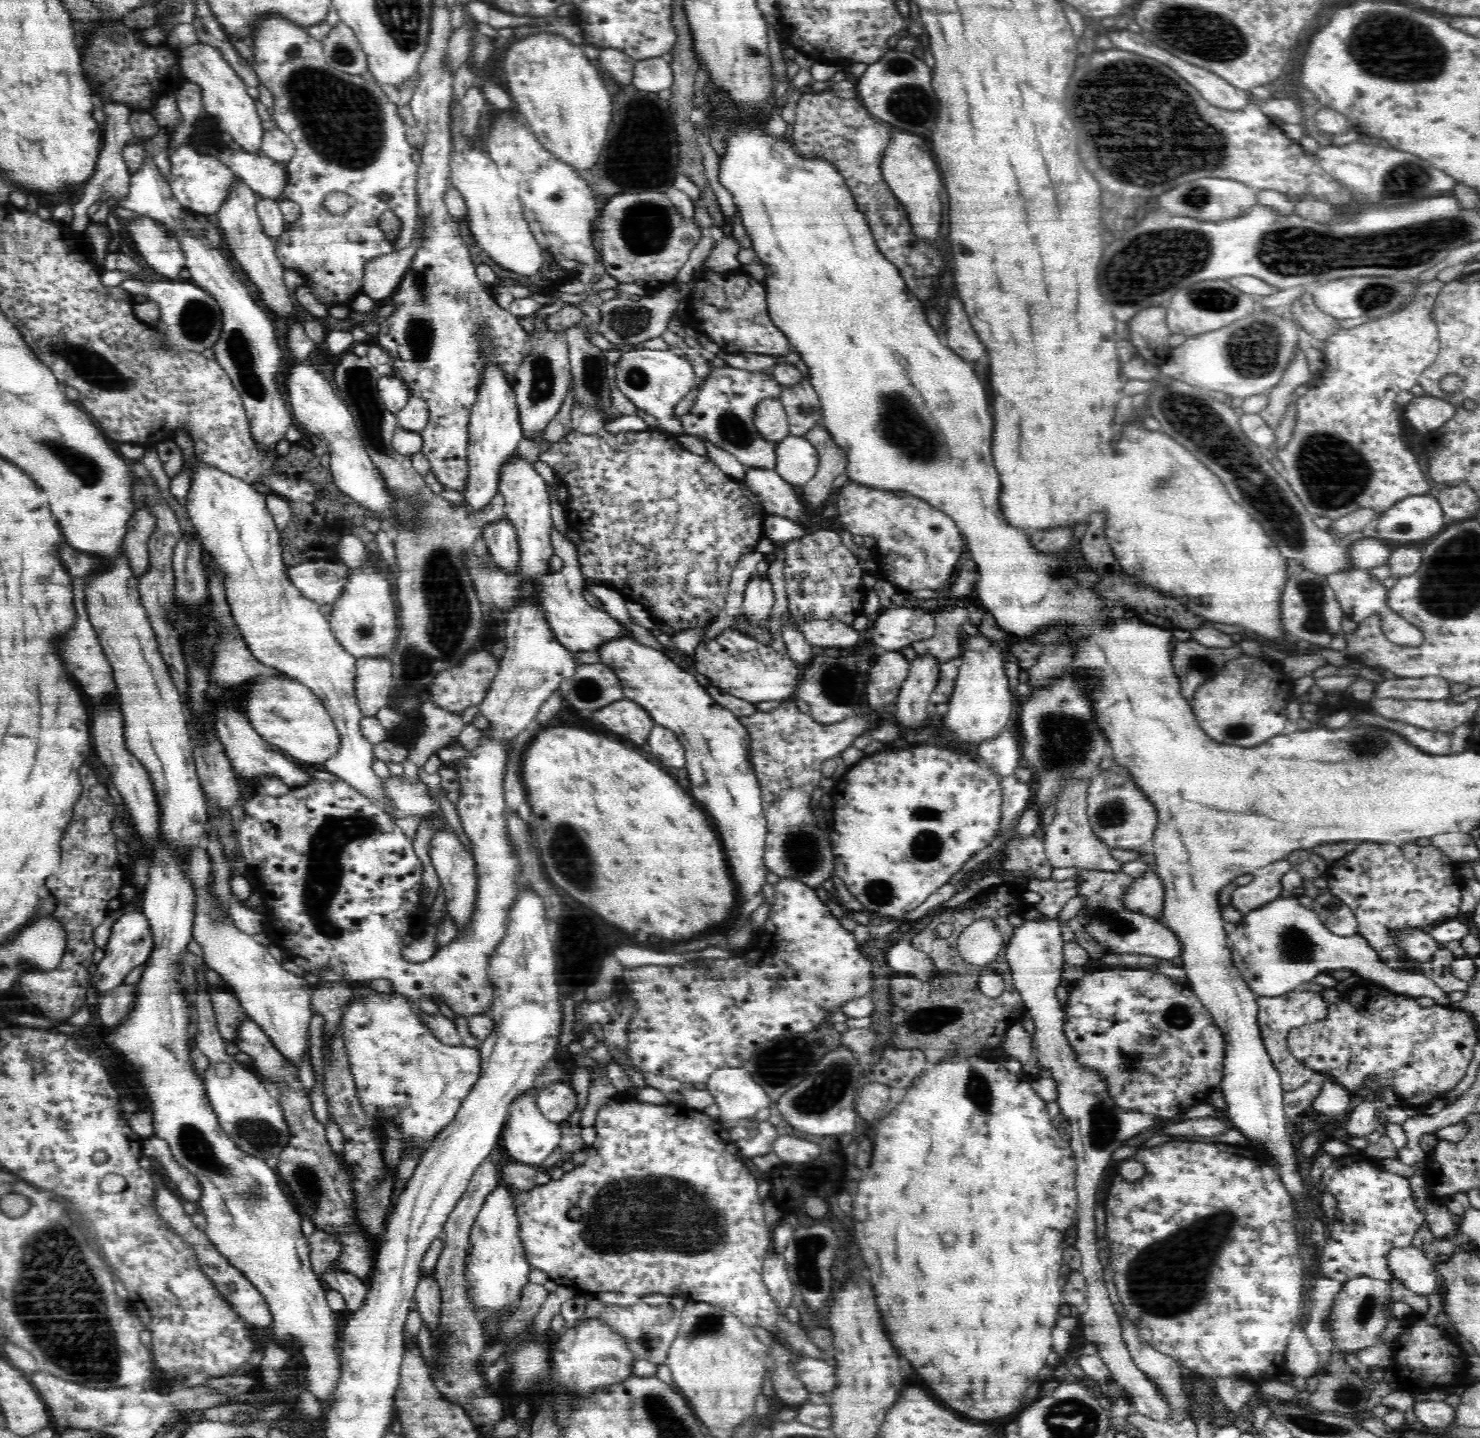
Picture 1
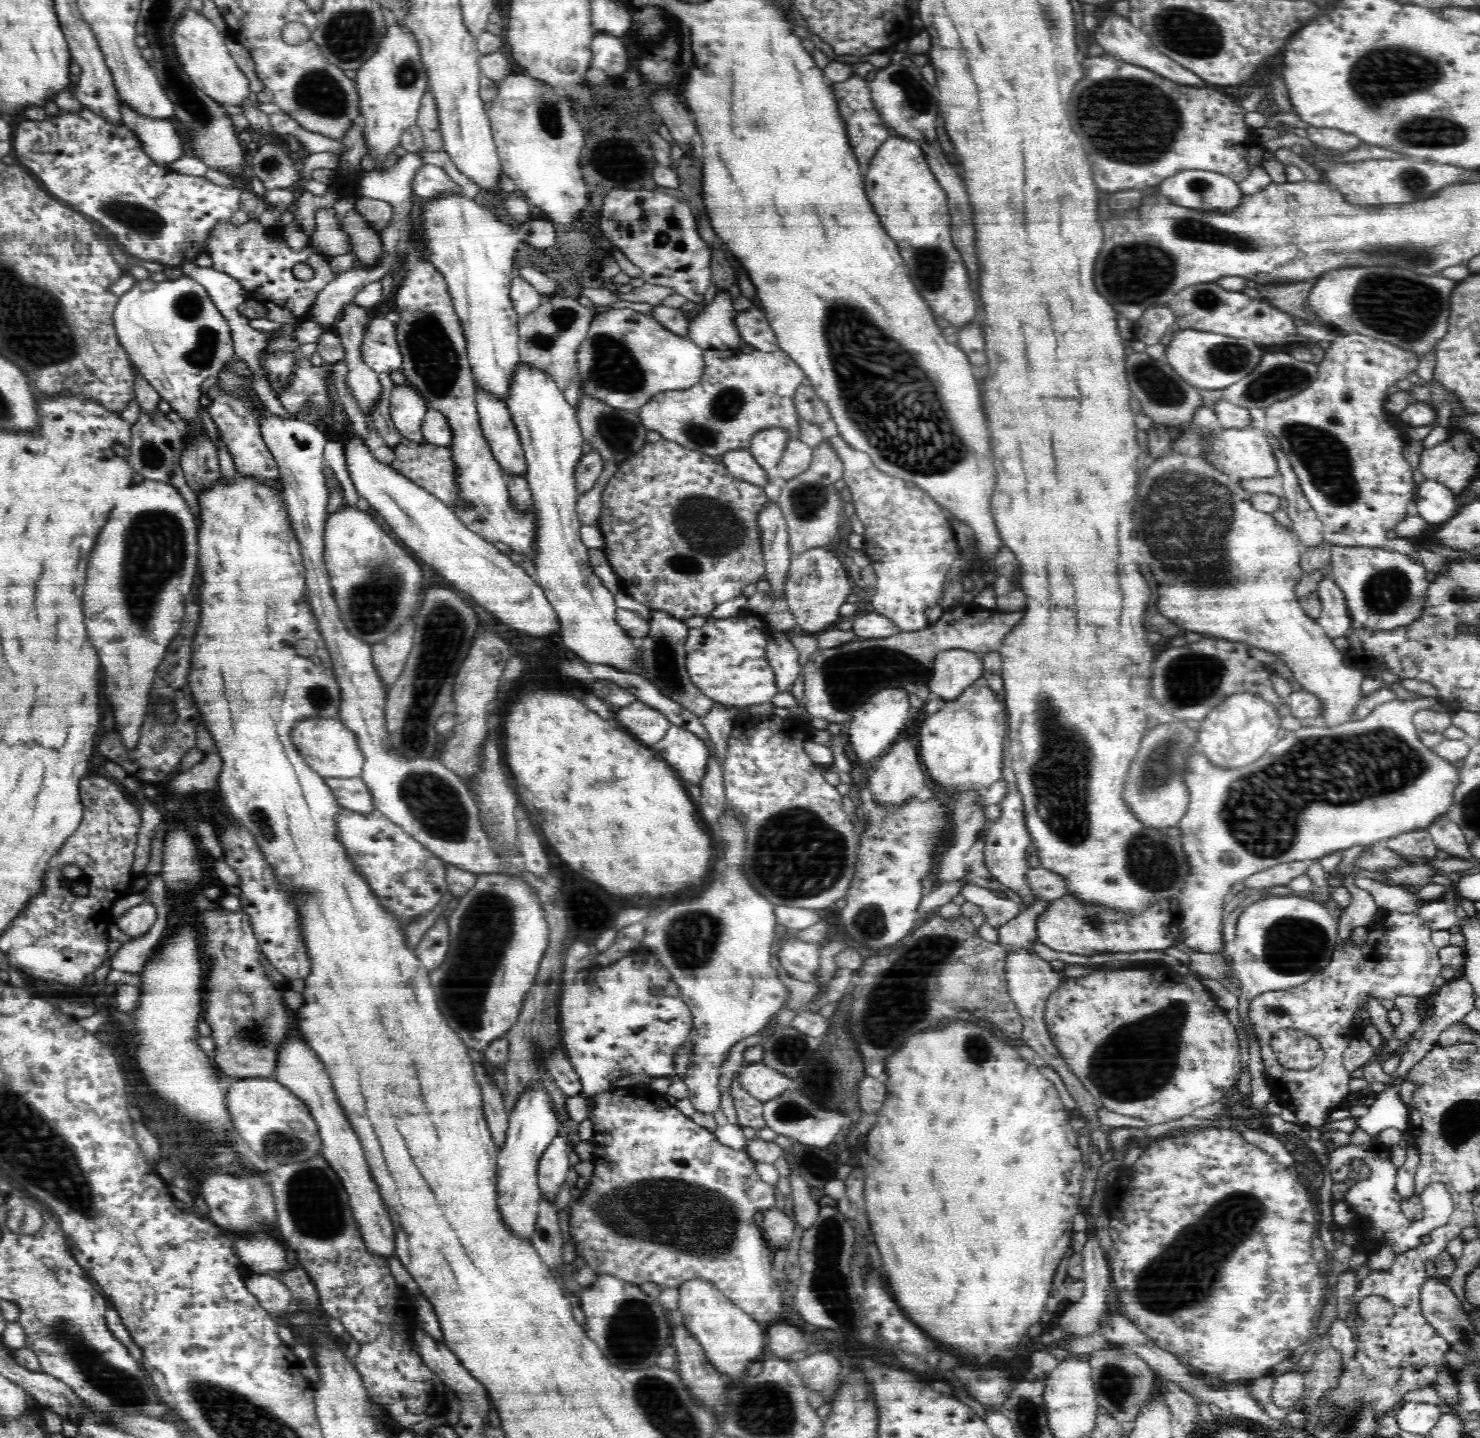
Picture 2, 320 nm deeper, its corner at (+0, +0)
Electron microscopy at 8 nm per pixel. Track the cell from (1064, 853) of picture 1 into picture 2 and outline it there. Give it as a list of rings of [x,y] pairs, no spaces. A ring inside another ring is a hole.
[[[1042,867],[1026,871],[1026,882],[1036,902],[1053,901],[1067,894],[1064,877],[1063,874],[1056,874],[1054,871]]]

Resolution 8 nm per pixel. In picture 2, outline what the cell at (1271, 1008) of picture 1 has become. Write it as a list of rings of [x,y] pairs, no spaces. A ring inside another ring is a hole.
[[[1387,911],[1376,925],[1369,928],[1368,939],[1362,946],[1356,945],[1352,938],[1339,939],[1327,968],[1316,973],[1307,983],[1291,989],[1268,991],[1250,1001],[1248,1016],[1255,1023],[1256,1034],[1260,1037],[1259,1046],[1266,1082],[1271,1088],[1271,1094],[1280,1098],[1282,1107],[1294,1112],[1302,1126],[1318,1128],[1325,1125],[1330,1113],[1339,1108],[1341,1102],[1350,1093],[1348,1082],[1351,1079],[1351,1072],[1348,1072],[1343,1065],[1343,1056],[1348,1044],[1361,1034],[1354,1020],[1358,1012],[1362,1010],[1362,1006],[1367,1005],[1364,1000],[1368,1000],[1368,996],[1376,1000],[1384,1000],[1384,998],[1394,1000],[1396,996],[1422,997],[1436,991],[1434,980],[1441,974],[1443,964],[1438,957],[1438,949],[1432,943],[1432,932],[1416,912],[1406,914]],[[1280,1029],[1298,1029],[1318,1040],[1324,1051],[1322,1063],[1313,1067],[1311,1072],[1309,1070],[1286,1070],[1284,1066],[1280,1066],[1270,1045],[1272,1037]]]

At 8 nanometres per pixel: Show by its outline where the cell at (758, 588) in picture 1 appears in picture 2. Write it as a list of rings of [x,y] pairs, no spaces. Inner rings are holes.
[[[770,629],[766,651],[770,667],[776,674],[776,684],[779,686],[780,694],[790,693],[803,671],[798,650],[788,640],[784,631]]]

